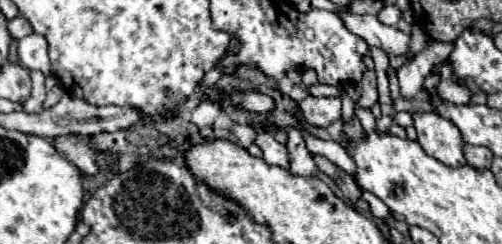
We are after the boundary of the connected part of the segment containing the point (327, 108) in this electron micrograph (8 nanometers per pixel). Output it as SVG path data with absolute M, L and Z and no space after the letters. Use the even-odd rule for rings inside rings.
M306 97L300 103L300 109L304 113L306 123L312 127L328 127L330 123L340 119L340 99L328 99L328 97Z

